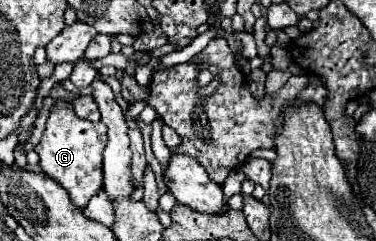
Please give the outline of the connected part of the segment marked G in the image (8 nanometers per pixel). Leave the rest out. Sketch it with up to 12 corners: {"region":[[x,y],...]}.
{"region":[[54,100],[34,150],[78,208],[102,188],[108,130]]}

